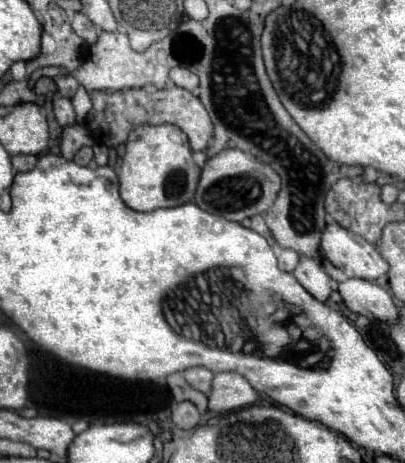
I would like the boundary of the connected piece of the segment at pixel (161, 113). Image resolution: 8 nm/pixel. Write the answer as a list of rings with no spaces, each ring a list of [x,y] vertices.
[[[172,86],[170,90],[156,90],[154,94],[148,94],[144,88],[130,88],[130,90],[118,90],[118,92],[92,92],[90,94],[94,108],[92,116],[94,122],[110,136],[112,144],[124,144],[128,138],[128,132],[140,124],[174,124],[186,132],[190,138],[190,146],[194,152],[204,150],[212,140],[212,122],[204,108],[204,104],[194,96],[192,92]]]

